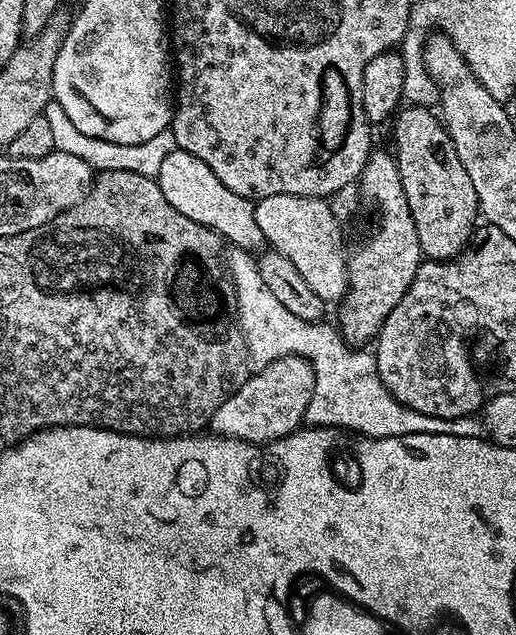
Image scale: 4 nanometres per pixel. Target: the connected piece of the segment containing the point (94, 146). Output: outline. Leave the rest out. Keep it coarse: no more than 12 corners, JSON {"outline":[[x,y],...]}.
{"outline":[[46,106],[56,151],[97,172],[156,177],[175,149],[169,130],[138,144],[75,130],[63,106]]}

